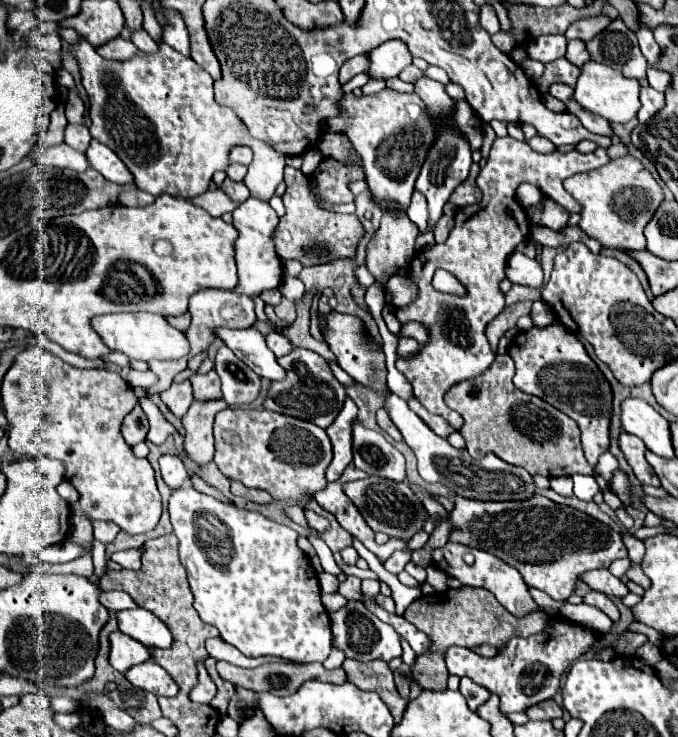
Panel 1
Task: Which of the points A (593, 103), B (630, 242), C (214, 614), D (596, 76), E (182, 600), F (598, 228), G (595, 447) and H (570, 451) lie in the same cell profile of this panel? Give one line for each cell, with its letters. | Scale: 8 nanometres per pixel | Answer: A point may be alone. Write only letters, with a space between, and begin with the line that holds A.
A D
B F
C
E
G
H

